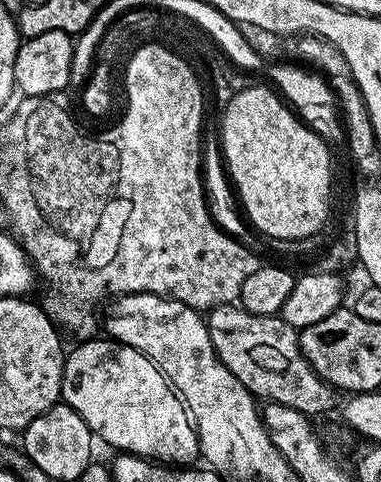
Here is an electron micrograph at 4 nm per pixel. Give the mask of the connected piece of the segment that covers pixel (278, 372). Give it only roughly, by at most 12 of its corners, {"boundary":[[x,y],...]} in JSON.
{"boundary":[[232,303],[205,320],[253,397],[310,417],[344,396],[316,375],[298,330]]}

